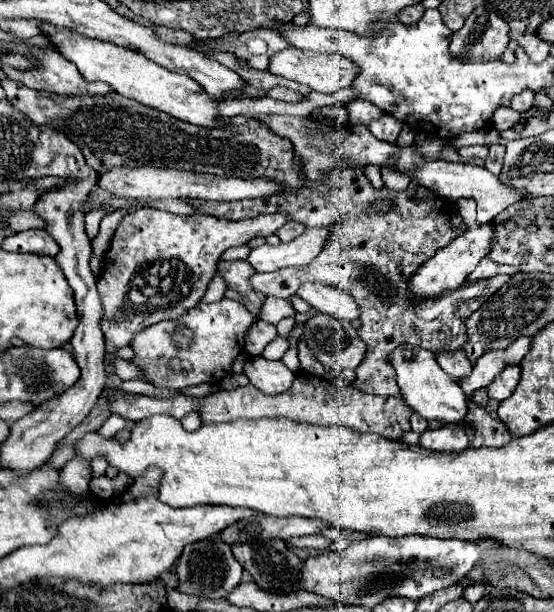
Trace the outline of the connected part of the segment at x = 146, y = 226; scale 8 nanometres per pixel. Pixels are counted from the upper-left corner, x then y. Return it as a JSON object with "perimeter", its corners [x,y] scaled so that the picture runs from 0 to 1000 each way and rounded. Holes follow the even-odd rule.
{"perimeter":[[[264,338],[224,351],[202,387],[199,407],[188,417],[191,433],[175,453],[177,479],[188,505],[181,538],[188,544],[191,574],[209,577],[209,570],[231,564],[256,538],[264,518],[267,531],[329,518],[339,505],[357,498],[372,479],[372,469],[390,446],[390,430],[408,407],[440,400],[458,387],[484,387],[516,361],[523,361],[520,348],[412,361],[368,348],[332,355]],[[245,440],[249,472],[242,466]],[[238,479],[249,479],[249,485]],[[260,502],[267,502],[267,515]]]}

